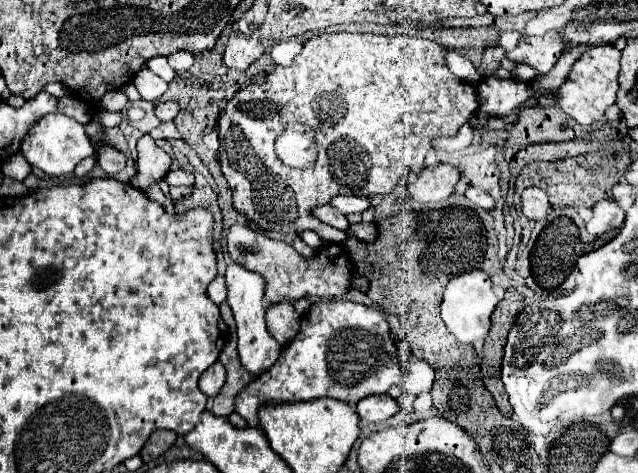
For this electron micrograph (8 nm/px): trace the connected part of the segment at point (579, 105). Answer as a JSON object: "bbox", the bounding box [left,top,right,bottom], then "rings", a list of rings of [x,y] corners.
{"bbox":[557,46,621,124],"rings":[[[599,46],[587,50],[571,68],[571,74],[567,74],[565,84],[559,88],[557,98],[559,106],[565,114],[569,114],[579,124],[593,124],[605,118],[605,110],[615,104],[617,90],[619,90],[619,60],[621,50],[615,46]]]}

